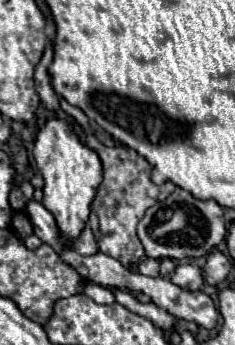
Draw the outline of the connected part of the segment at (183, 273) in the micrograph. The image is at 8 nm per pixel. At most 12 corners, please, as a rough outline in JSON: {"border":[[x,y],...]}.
{"border":[[181,263],[171,281],[197,291],[203,285],[201,267]]}

